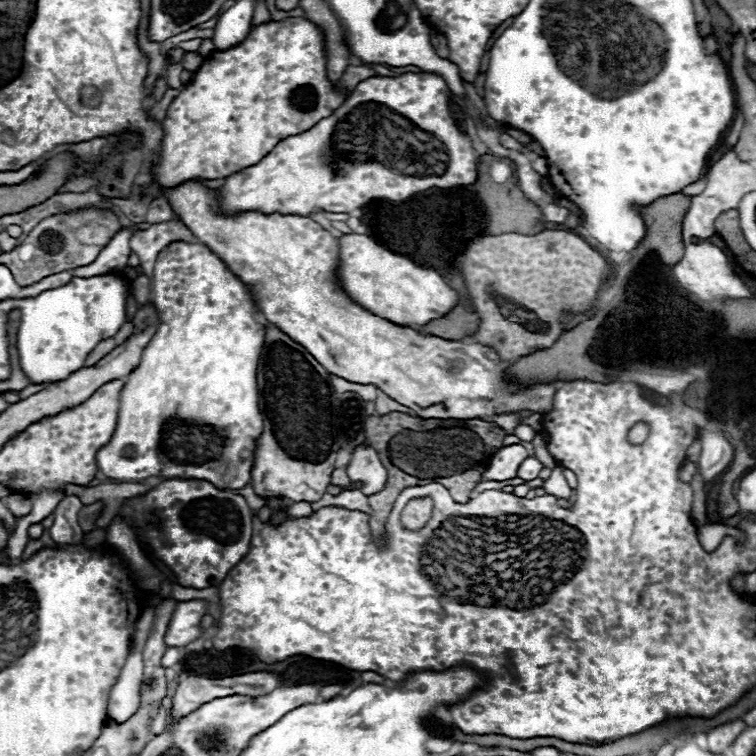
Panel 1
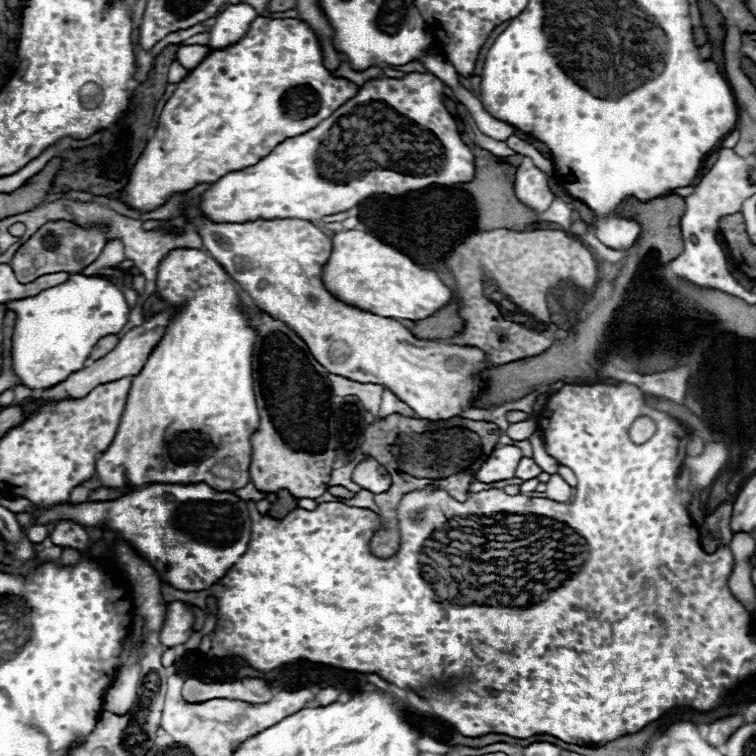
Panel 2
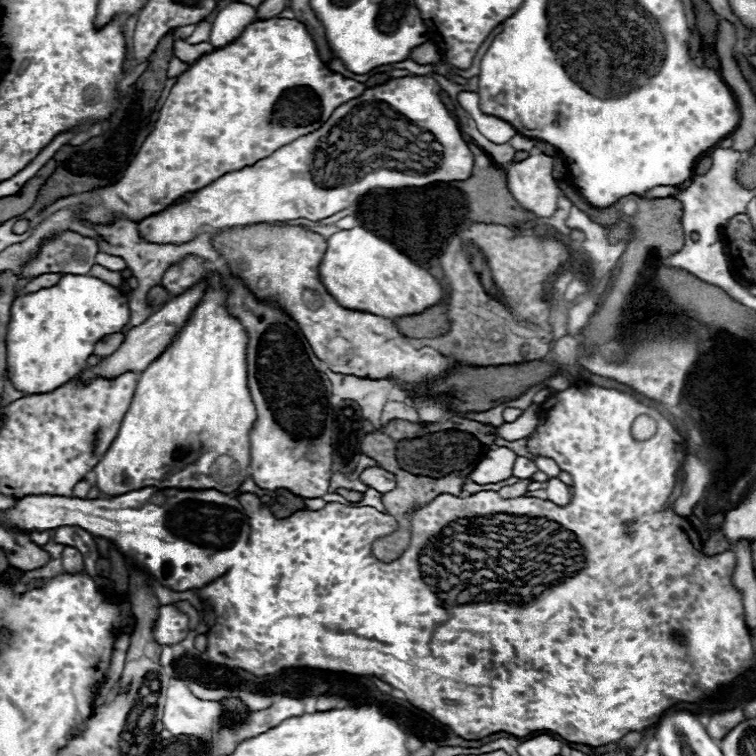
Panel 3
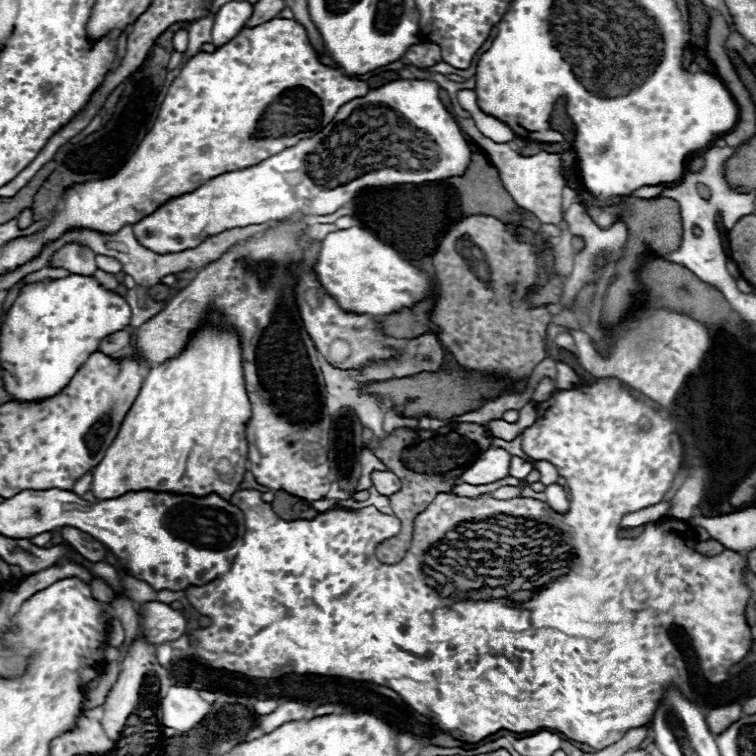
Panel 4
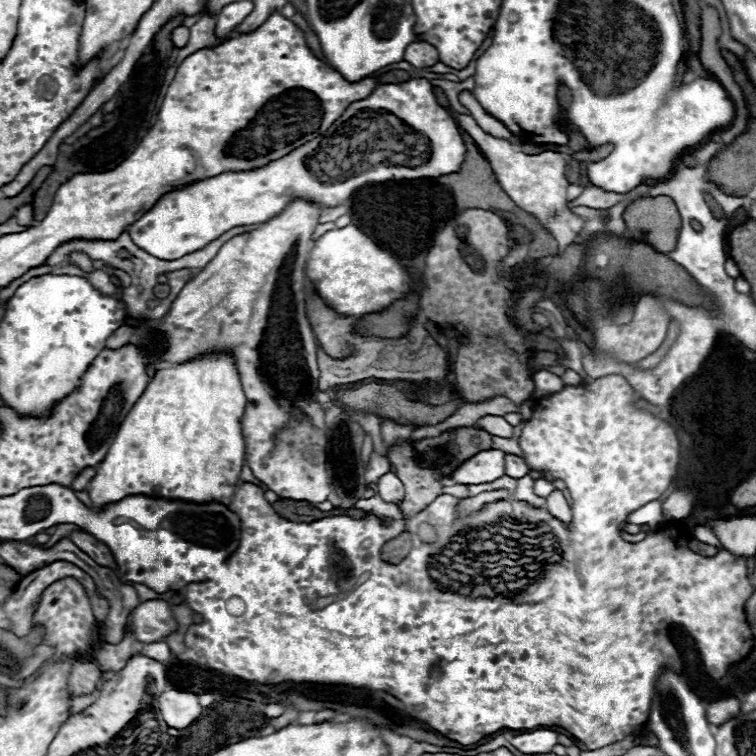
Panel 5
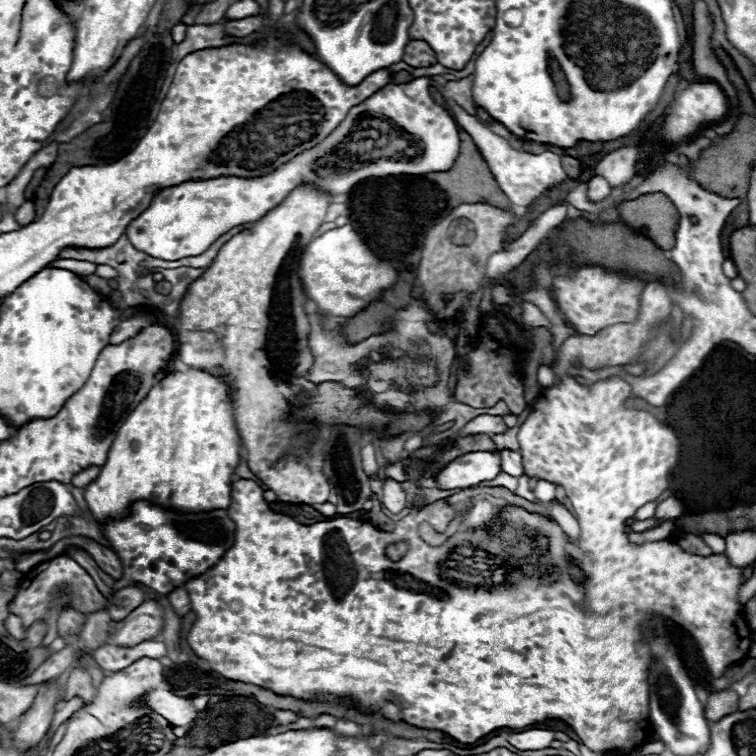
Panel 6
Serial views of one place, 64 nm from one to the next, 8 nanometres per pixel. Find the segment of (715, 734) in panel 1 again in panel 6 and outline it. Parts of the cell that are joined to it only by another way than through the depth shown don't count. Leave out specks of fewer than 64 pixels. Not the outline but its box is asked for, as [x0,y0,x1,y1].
[704,690,738,722]

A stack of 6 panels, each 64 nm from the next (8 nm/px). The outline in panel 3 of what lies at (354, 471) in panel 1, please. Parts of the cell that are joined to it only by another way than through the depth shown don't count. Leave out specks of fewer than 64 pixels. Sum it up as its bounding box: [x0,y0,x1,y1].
[360,466,396,494]

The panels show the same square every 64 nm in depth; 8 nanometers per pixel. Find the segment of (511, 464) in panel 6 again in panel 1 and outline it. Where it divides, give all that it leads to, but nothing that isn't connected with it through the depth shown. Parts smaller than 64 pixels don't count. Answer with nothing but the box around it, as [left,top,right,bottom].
[518,456,542,480]

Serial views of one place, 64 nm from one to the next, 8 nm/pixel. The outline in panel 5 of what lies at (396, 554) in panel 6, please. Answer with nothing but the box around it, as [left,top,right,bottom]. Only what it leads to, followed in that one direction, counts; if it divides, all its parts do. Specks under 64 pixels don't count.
[380,532,410,564]

